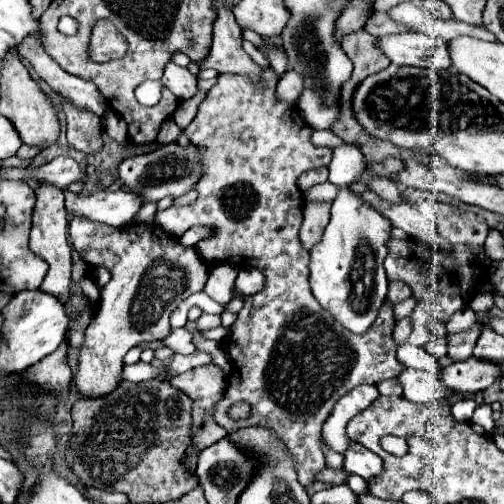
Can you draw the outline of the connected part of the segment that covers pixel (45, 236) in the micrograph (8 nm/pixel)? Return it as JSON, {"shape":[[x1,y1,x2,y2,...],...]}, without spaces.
{"shape":[[42,181,36,187,30,249,50,265,48,275,44,277,44,281,40,285,40,291,50,293,50,295,58,297,60,301,68,299,68,293,70,293,68,285,70,285,70,273,72,273,72,259,70,259,70,245,66,239,66,231,68,231,68,217,66,217,66,209,64,209,64,191,60,187,54,187,54,185,48,185,46,181]]}

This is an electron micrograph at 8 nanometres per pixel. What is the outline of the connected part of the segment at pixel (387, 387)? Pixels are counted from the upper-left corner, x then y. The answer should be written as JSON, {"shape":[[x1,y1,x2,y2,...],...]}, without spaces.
{"shape":[[396,379,380,381,380,383,376,383,376,389,378,389,380,395,396,395,396,397,402,395,402,387,400,387,400,383]]}

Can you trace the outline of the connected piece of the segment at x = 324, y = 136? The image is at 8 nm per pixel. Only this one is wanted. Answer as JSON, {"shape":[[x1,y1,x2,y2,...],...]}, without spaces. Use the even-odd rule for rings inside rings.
{"shape":[[316,129,316,131,312,131,312,143,314,145,320,145,320,147,330,147,330,149,336,149,336,147,340,147,344,141,340,139,340,137,336,137,334,133,330,133,330,131,320,131,320,129]]}

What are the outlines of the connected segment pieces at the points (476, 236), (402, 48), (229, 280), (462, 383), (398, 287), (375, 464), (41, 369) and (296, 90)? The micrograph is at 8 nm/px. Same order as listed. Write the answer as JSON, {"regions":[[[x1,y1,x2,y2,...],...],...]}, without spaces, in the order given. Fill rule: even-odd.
{"regions":[[[440,203,440,209,444,209,444,229,440,229,442,237,448,241,450,251,434,251,420,239,388,239,388,257,384,261,388,281,402,281,412,289,412,297,416,301,414,311,408,315,412,321,412,333,408,337,410,345,426,347,426,343,432,339,432,323,438,319,442,323,448,323,450,317,466,307,470,299,482,289,488,277,488,267,478,257,478,251,484,246,489,228,484,219,476,213,466,211,462,217,452,213,452,207,446,203]],[[394,33,378,37,378,49,396,65,412,65,426,69,448,69,448,41,422,33]],[[220,263,208,277,204,291,210,297,218,297,222,305,226,305,232,299,232,287,234,287,234,279,238,275,238,269,234,265,228,263]],[[470,357,468,361,444,367,440,371,440,379,452,391,452,395,464,397,488,389,500,377,500,371,502,371,500,365,476,361,476,357]],[[390,283,390,289,388,289,388,297,386,297,386,301,394,307,394,305,398,305,400,301,408,299,408,295,410,295,410,291,408,291,406,285,402,285,402,283]],[[352,443,352,447,344,453,344,469,372,481,384,473,384,461,360,443]],[[62,343,52,355,44,357,36,365,26,371,26,379,40,385,42,389,50,389,54,393,68,391,68,383,72,379,72,371,66,363,66,343]],[[288,69,278,85,276,85,276,97,284,103,290,103,290,105,296,105,298,99,300,99,300,93,304,91,304,83,302,83,302,77,298,71,294,69]]]}

